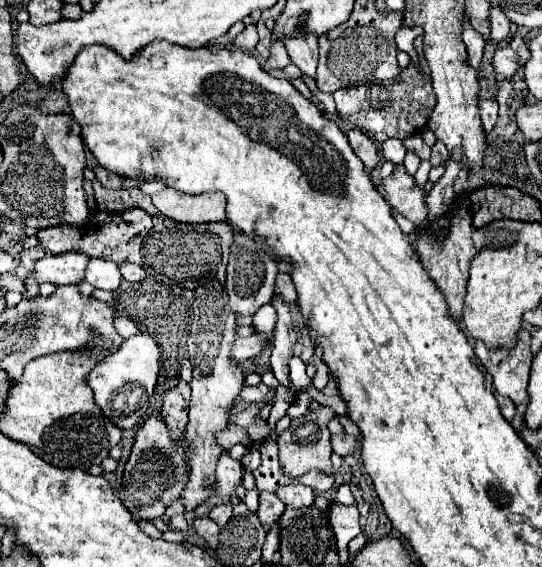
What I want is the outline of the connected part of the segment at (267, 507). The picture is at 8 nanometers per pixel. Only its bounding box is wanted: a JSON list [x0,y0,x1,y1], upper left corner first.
[256,491,286,525]

